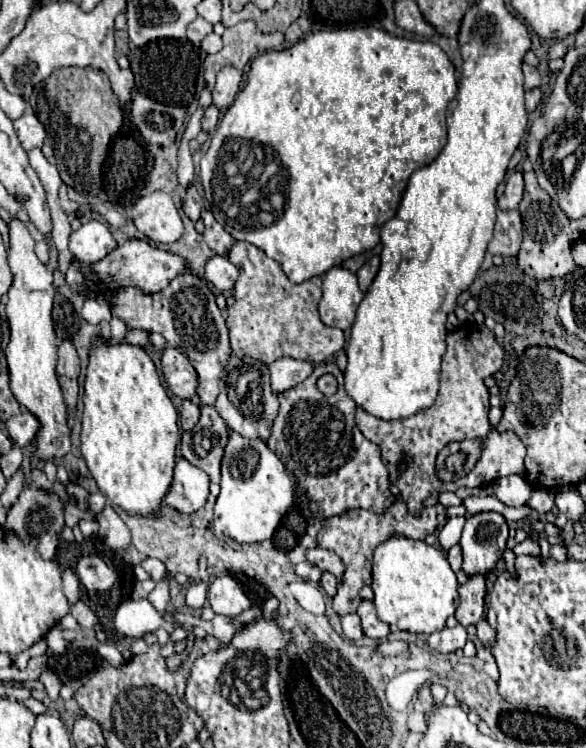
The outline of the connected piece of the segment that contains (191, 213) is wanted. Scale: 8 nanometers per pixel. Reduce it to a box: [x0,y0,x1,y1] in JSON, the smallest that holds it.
[184,185,204,223]

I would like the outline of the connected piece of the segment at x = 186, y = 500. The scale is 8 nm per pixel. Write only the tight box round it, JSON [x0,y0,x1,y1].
[166,459,210,513]

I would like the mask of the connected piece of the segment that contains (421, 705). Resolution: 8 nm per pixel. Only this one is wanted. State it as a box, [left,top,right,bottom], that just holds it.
[414,685,434,713]

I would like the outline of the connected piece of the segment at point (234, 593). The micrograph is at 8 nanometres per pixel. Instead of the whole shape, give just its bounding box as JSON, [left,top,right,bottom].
[208,577,250,617]

